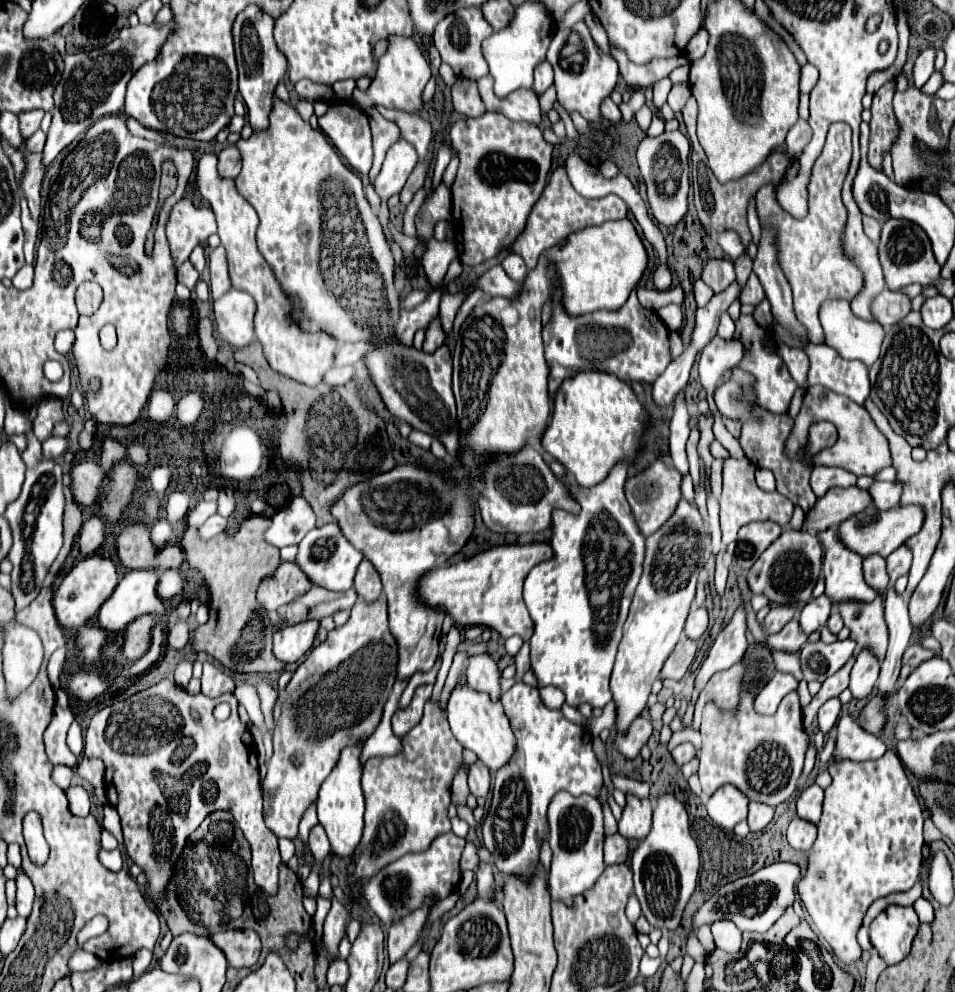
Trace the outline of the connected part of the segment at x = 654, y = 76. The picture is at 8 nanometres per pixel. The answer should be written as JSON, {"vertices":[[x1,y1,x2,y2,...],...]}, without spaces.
{"vertices":[[609,44,609,48,611,48,611,56,613,56,613,58,617,60,617,64,619,64,619,72,621,72,621,76,623,76,623,80,625,80,628,86,628,91,631,90,632,86,645,88,645,86,649,86,649,84,655,84,657,80,669,76,669,72,675,70,677,66,691,64,691,61,685,54,675,56,675,58,669,58,669,60,653,58,653,60,647,62,647,64,635,64,635,62,631,62,631,60,627,58,627,54,625,54,621,48,617,48,617,46,613,46,613,44]]}

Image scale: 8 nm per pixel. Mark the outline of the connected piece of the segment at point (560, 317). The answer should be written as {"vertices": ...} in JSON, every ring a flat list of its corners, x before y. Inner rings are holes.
{"vertices":[[549,262,549,280,553,284,551,296,551,320,543,326,545,358,549,362,549,396,555,398,565,378,573,378,583,370,599,370,615,374,623,382,649,382,663,374,671,356,667,348,667,326,653,310,639,304,635,292,629,296,623,308,617,312,597,310,585,316,569,316,561,304,561,284,553,262]]}

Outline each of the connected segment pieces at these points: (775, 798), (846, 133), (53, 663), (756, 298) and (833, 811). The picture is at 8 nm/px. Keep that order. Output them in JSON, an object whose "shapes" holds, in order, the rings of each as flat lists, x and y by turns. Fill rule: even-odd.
{"shapes":[[[755,660,755,678,753,682,745,684,739,694,737,712,719,710,713,702,709,702,703,710,701,722,701,736,703,744,699,750,699,780,703,786,703,794,709,798,715,794,717,788,725,784,733,784,739,788,751,802,763,802,767,806,783,804,797,788,797,780,803,772,803,756,809,744,809,738,803,730,803,716,799,694,792,691,783,698,777,716,761,718,753,710,753,700,763,684,763,676,767,672,765,660],[759,750,759,788,753,788,749,782,749,762,751,754]],[[837,122,829,128,825,148,811,168,811,180,807,184,809,210,807,216,797,220,787,214,777,202,779,184,765,184,757,192,757,212,761,222,773,224,779,230,779,254,781,268,793,290,795,316,805,326,813,344,823,344,825,334,819,322,819,308,827,300,851,302,863,290,863,272,851,260,843,248,843,234,847,226,847,208,841,200,843,178,847,176,851,162,851,130,845,122]],[[65,647,56,650,51,655,47,666,48,678,51,684,53,684,53,687,57,689,61,687,59,678,61,670,63,670,63,664,65,664,65,656,67,656,67,650]],[[755,274,749,276,739,300,741,300,741,304,755,304,755,306,765,300,765,290,763,290,763,286]],[[887,750,875,762,831,762,829,774,833,776,833,782,825,790,819,836,809,852,809,868,797,888,801,902,807,908,823,940,839,956,841,962,853,964,861,958,861,946,857,944,855,934,867,908,877,898,911,890,913,884,919,880,923,847,923,808,895,750]]]}

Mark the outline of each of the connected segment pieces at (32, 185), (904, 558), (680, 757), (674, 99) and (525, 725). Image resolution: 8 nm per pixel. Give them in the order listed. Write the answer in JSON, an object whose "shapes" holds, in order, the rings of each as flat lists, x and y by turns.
{"shapes":[[[24,148,19,149,25,156,27,168,25,168,25,178,21,180,20,187,29,202,29,210,33,220,37,220,41,215,41,186,45,167,42,163,42,153,31,153]],[[901,546,893,554,889,554,885,560,887,560,887,572,889,572,889,586,893,586,897,578,909,574,913,554,909,546]],[[685,742,685,744,679,744,673,752,671,752,671,756,673,756,673,760,677,762,677,766,681,768,683,764,687,764,687,762,691,762,695,758,696,748,689,742]],[[679,82,679,84,673,84,667,102,669,102,669,106,673,108,673,112,679,116,689,98,691,98,691,88,689,88,689,84]],[[517,682,511,690,503,692,501,704,505,708,507,718,511,720,511,728,517,738,517,754,513,762,505,766,505,770,499,770,497,774,493,774,493,804,485,814,485,820,481,826,481,840,483,840,483,846,491,852,491,862,505,876,519,874,527,878,539,862,539,842,547,832,547,806,551,798,559,790,567,790,573,796,581,796,581,794,597,796,603,784,603,776,601,776,601,766,591,748,589,732,585,732,583,726,569,722,559,710,547,708,537,688,525,682]]]}

